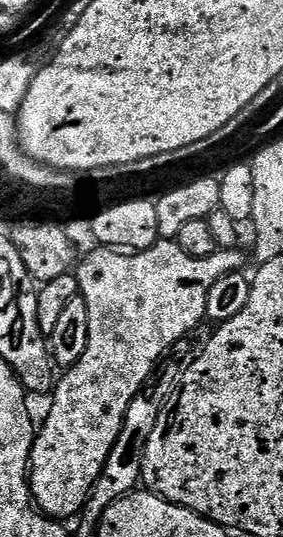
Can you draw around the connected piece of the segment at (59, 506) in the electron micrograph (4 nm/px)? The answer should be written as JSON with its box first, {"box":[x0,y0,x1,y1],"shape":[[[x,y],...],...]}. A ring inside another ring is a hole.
{"box":[29,239,246,519],"shape":[[[161,239],[150,249],[136,251],[93,247],[85,258],[80,258],[75,276],[80,296],[87,303],[87,351],[83,351],[79,363],[60,374],[51,394],[53,402],[49,405],[49,414],[36,430],[29,460],[29,492],[36,508],[45,516],[66,519],[84,510],[107,457],[119,439],[131,399],[139,395],[169,348],[206,320],[205,308],[211,287],[215,287],[223,275],[246,268],[241,252],[240,248],[218,249],[206,257],[196,257],[187,255],[176,240]]]}

